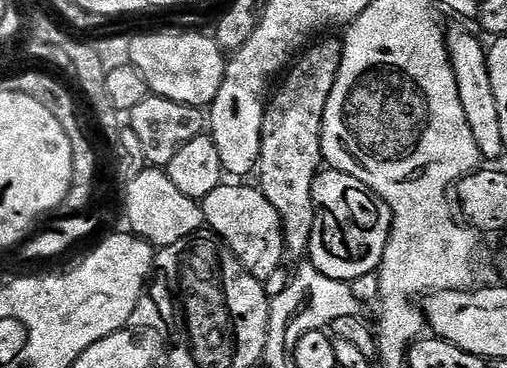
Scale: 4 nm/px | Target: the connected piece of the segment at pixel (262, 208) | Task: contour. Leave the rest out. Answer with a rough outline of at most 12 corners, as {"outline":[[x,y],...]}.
{"outline":[[222,183],[200,207],[255,279],[286,260],[279,211],[260,188]]}

